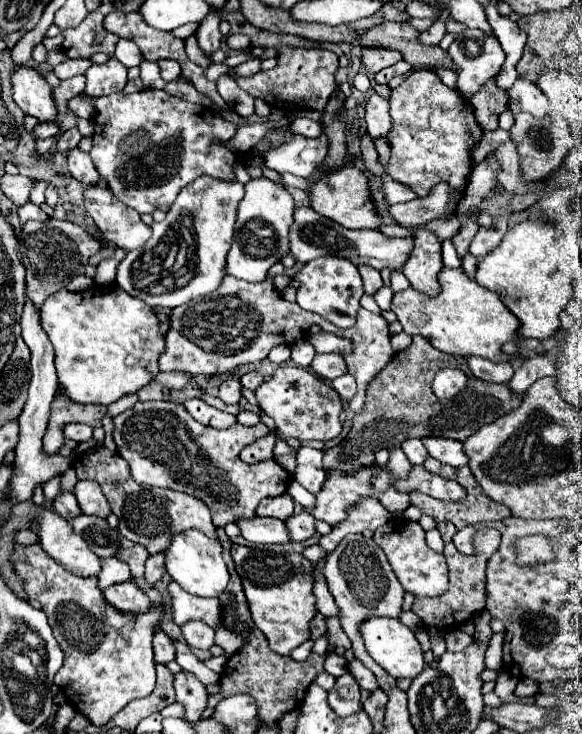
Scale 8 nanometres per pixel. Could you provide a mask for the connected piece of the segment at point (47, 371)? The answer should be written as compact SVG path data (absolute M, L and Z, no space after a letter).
M27 298L27 304L23 308L21 328L23 328L23 340L31 350L31 374L33 376L29 382L29 398L27 398L27 402L23 406L23 414L19 418L19 442L15 448L15 474L11 478L11 494L13 494L13 498L17 498L17 502L29 500L33 496L33 488L37 484L47 482L49 478L53 478L59 472L65 472L71 466L69 458L49 456L41 448L41 438L45 436L51 404L55 400L59 384L57 384L57 374L55 374L55 366L53 366L53 358L55 358L53 346L39 324L37 310L33 310L33 306L29 306L29 298Z

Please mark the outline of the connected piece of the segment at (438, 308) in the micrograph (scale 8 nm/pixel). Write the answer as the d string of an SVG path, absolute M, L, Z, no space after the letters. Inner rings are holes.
M443 268L441 270L441 292L437 296L427 296L415 288L407 288L397 292L391 302L391 310L397 314L397 320L403 326L403 332L415 336L425 336L433 348L459 354L459 356L483 356L487 360L511 360L507 354L501 352L501 346L509 340L523 342L523 354L535 356L543 354L543 346L537 340L523 340L517 336L517 318L503 306L497 294L477 286L473 278L469 278L461 268Z

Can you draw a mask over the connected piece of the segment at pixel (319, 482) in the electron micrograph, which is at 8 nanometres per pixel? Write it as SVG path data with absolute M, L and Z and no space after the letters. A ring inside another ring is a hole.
M303 446L297 452L295 480L313 494L317 494L325 482L325 468L323 468L321 458L323 458L323 450Z

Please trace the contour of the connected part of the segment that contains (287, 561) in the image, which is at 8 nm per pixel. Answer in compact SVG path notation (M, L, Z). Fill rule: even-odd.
M233 544L231 556L241 576L243 590L257 628L267 636L269 646L277 654L289 654L293 648L309 640L309 622L315 616L315 596L311 592L313 564L301 554L283 554L261 550L255 546Z

